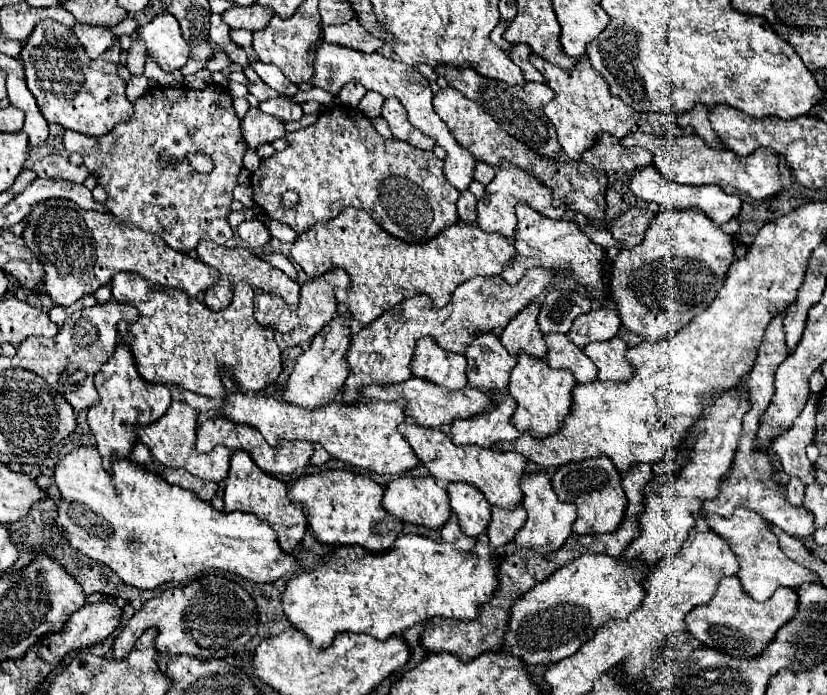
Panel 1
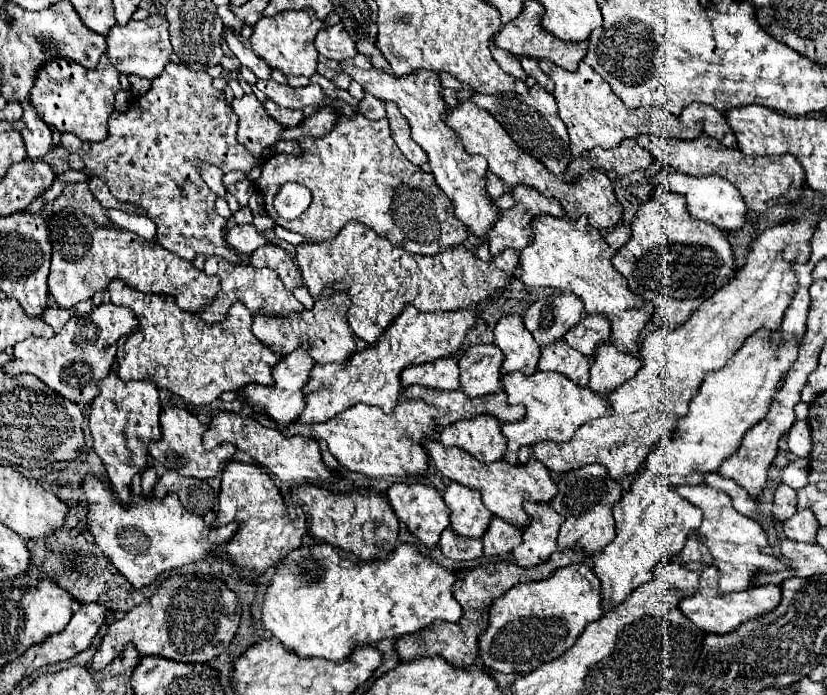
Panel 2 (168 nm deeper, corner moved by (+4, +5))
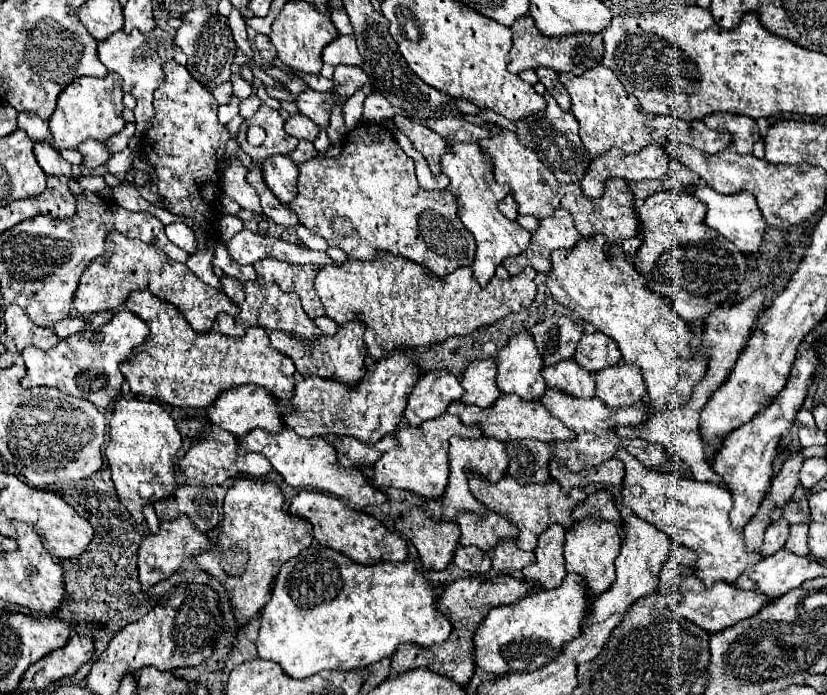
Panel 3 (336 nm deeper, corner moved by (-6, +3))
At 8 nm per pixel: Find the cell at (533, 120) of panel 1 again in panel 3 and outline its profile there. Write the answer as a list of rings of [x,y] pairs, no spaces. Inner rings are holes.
[[[545,94],[545,102],[547,102],[547,108],[543,112],[535,112],[535,114],[525,116],[515,122],[517,138],[523,146],[533,150],[543,160],[543,164],[547,164],[547,168],[551,168],[555,172],[559,182],[563,182],[563,184],[579,182],[591,164],[591,156],[589,156],[587,148],[583,148],[583,142],[579,138],[577,118],[571,112],[563,112],[557,106],[555,98],[551,98],[549,94]]]

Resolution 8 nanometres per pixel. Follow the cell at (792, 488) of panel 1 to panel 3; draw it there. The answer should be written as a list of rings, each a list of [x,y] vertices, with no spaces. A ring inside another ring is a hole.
[[[775,520],[773,524],[769,524],[769,528],[765,532],[765,542],[761,546],[761,552],[765,556],[771,556],[779,548],[783,548],[783,544],[789,538],[789,528],[791,528],[791,524],[787,520]]]

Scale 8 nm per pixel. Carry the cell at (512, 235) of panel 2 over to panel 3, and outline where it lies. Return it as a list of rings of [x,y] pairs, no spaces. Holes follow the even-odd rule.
[[[555,210],[553,216],[541,218],[539,228],[531,232],[531,242],[523,254],[503,260],[509,274],[519,274],[521,268],[533,266],[537,272],[547,272],[549,256],[557,248],[573,248],[581,238],[573,224],[573,216],[567,210]]]

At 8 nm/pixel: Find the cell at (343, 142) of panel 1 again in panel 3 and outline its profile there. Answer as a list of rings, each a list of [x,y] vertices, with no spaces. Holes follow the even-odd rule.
[[[361,124],[345,138],[343,152],[335,158],[313,158],[299,168],[299,194],[287,204],[299,218],[299,222],[313,234],[327,240],[329,246],[341,248],[349,258],[371,260],[375,252],[385,250],[405,256],[423,264],[435,276],[445,276],[459,266],[469,266],[475,256],[473,234],[461,224],[457,216],[457,200],[445,190],[421,190],[415,178],[413,158],[409,158],[395,142],[391,130],[379,124]]]

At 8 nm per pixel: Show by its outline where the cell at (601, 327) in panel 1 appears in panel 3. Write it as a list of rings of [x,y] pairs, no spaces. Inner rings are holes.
[[[587,332],[581,336],[575,356],[577,364],[581,364],[589,372],[599,372],[605,366],[617,364],[621,358],[621,352],[613,338],[609,338],[603,332]]]

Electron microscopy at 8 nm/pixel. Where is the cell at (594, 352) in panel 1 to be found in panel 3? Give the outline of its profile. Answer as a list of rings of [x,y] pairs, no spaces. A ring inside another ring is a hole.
[[[619,360],[595,374],[597,396],[611,408],[639,404],[647,396],[647,386],[641,376],[641,368]]]

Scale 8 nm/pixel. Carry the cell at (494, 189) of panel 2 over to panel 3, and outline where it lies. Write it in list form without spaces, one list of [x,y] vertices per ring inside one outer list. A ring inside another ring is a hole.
[[[507,194],[501,202],[499,202],[499,210],[507,216],[507,218],[517,218],[517,204],[513,200],[511,194]]]

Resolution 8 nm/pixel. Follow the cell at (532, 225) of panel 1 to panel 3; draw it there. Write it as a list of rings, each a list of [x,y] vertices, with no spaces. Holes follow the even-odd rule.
[[[593,234],[591,238],[581,238],[571,250],[551,252],[551,270],[547,272],[545,284],[553,292],[555,302],[575,310],[585,322],[593,324],[599,332],[611,336],[617,342],[623,360],[641,368],[653,408],[681,408],[689,402],[695,384],[705,376],[707,362],[703,356],[693,352],[687,322],[671,308],[671,302],[667,298],[649,290],[647,280],[643,280],[635,266],[627,262],[627,256],[619,244],[607,244],[605,236]]]

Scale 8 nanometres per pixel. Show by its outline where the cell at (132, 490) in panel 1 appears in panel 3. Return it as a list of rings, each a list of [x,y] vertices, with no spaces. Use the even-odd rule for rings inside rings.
[[[181,514],[175,520],[161,522],[161,530],[155,536],[153,534],[145,536],[137,550],[138,578],[141,587],[145,591],[149,590],[157,582],[169,578],[173,572],[177,572],[185,558],[191,558],[191,556],[199,554],[199,550],[207,550],[207,548],[209,548],[209,538],[195,528],[195,524],[189,520],[189,516]]]

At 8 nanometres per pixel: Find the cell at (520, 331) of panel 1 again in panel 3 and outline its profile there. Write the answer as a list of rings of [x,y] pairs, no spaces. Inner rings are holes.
[[[519,332],[499,350],[497,356],[497,386],[503,394],[519,394],[525,400],[535,400],[545,392],[541,376],[543,360],[529,332]]]

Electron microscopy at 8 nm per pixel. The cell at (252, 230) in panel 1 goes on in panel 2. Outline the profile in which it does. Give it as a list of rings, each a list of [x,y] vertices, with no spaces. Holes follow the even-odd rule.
[[[253,224],[233,226],[227,230],[225,238],[237,252],[243,252],[243,254],[253,254],[259,246],[267,244],[267,238],[261,232],[257,232]]]

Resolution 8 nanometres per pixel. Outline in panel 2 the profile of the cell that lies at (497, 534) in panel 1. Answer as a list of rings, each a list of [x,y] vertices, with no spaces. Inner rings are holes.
[[[493,518],[489,524],[489,530],[485,532],[483,540],[483,552],[485,556],[503,556],[513,552],[517,544],[521,544],[521,530],[515,526],[509,526],[501,518]]]

